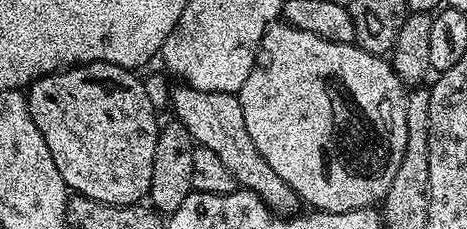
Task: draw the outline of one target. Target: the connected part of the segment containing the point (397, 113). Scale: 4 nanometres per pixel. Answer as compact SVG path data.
M274 23L267 27L263 39L257 48L257 58L251 67L251 75L247 75L247 83L239 91L243 107L243 123L247 123L247 135L251 135L251 143L255 143L255 151L267 159L267 167L296 191L298 198L305 201L314 210L323 213L346 213L352 209L367 209L376 206L384 198L387 187L391 187L391 179L395 179L395 171L399 171L399 163L403 163L403 151L407 147L407 111L405 98L407 89L395 75L393 66L384 56L363 51L356 43L344 45L338 41L328 41L319 35L311 35L311 31L303 31L294 25Z

